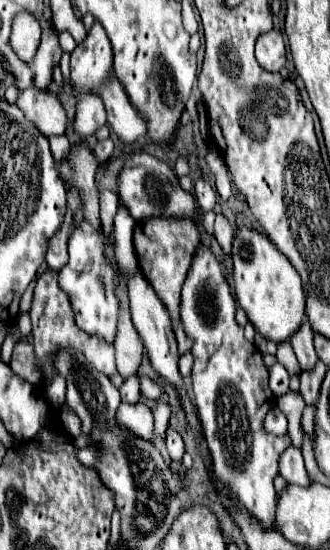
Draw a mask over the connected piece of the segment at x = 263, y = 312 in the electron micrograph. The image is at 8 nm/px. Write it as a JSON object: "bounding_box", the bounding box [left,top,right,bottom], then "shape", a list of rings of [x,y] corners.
{"bounding_box":[232,225,304,343],"shape":[[[246,225],[238,227],[232,245],[232,279],[238,305],[246,311],[256,331],[276,343],[290,339],[290,335],[304,321],[304,291],[302,281],[292,269],[292,263],[272,245],[268,235],[258,233]]]}

